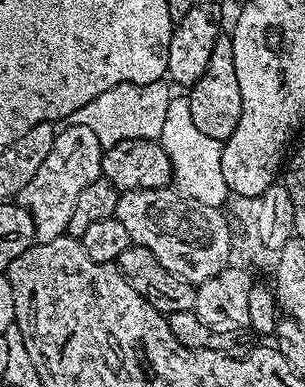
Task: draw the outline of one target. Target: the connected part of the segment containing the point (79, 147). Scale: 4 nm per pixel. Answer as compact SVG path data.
M68 124L68 129L60 128L55 135L55 146L49 151L49 159L41 165L37 175L23 188L22 204L26 205L35 220L36 242L52 241L66 234L73 207L89 183L103 177L103 154L105 146L88 125Z

